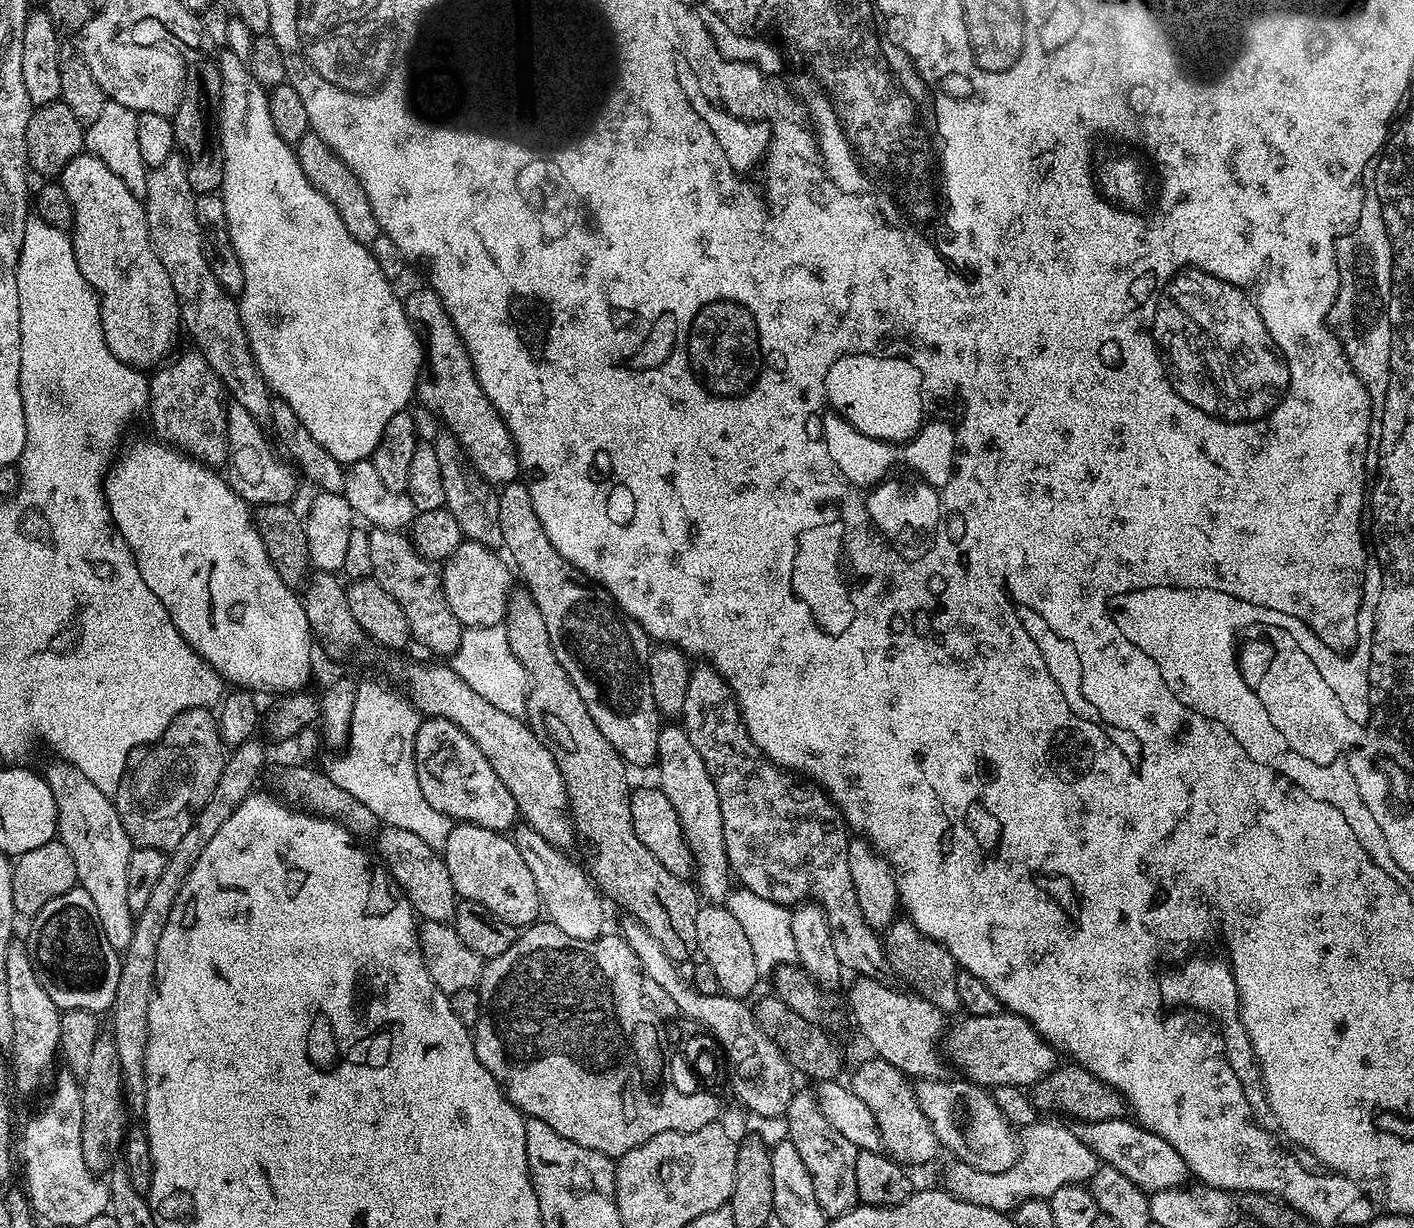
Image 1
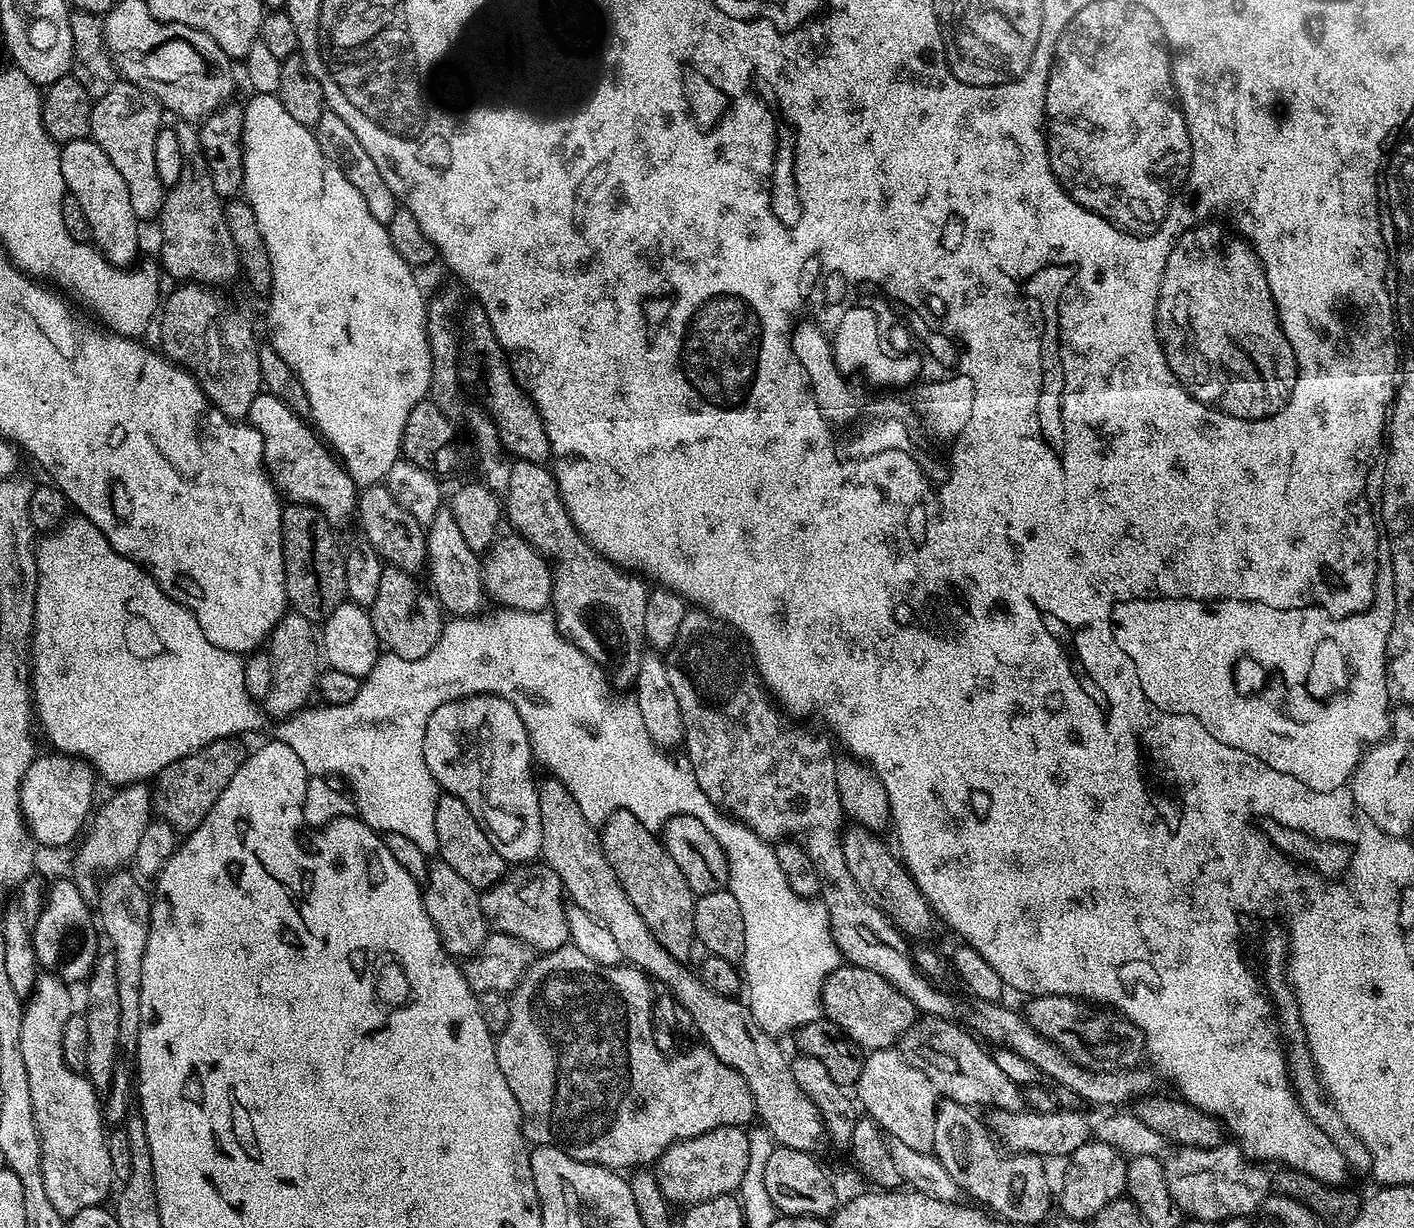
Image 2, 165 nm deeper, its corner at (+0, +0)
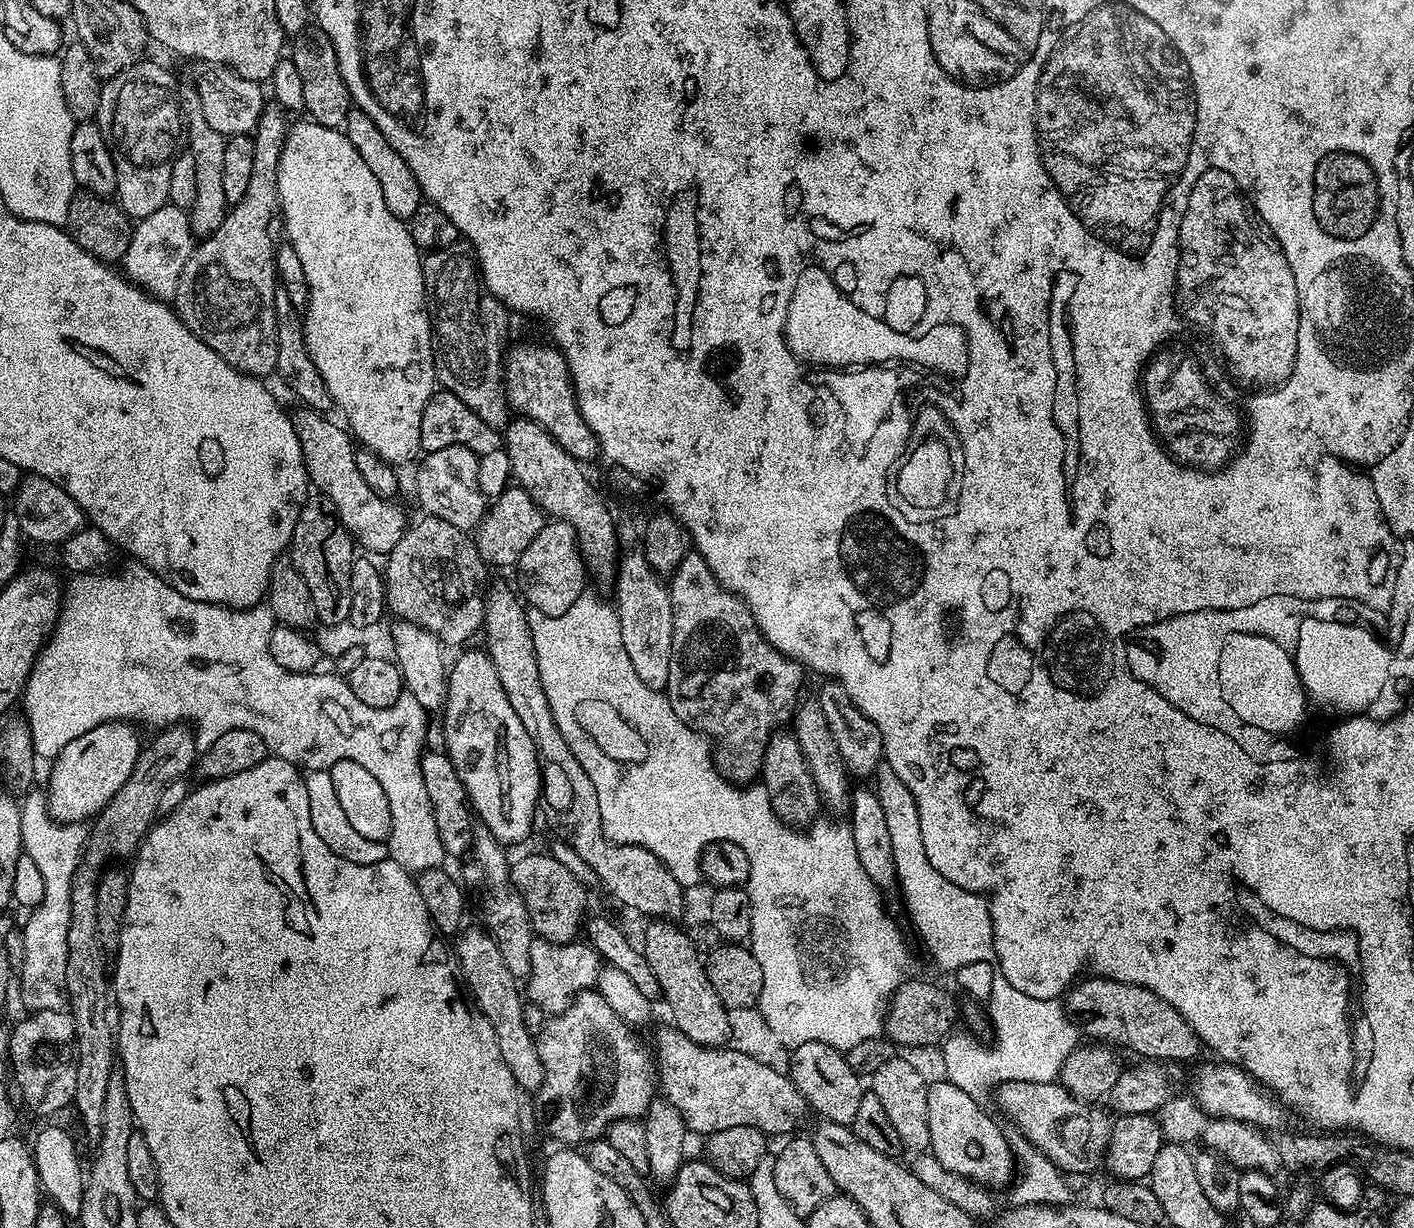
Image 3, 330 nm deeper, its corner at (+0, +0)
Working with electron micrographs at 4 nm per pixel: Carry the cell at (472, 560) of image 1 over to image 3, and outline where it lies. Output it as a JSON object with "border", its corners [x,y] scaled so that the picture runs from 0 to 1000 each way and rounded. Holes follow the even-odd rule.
{"border":[[[399,423],[385,426],[380,438],[378,438],[378,441],[369,448],[369,454],[364,461],[364,466],[365,472],[368,475],[367,485],[374,493],[376,491],[378,498],[383,502],[400,500],[400,497],[403,497],[403,493],[406,493],[406,490],[409,490],[414,480],[413,456],[410,454],[406,432]]]}

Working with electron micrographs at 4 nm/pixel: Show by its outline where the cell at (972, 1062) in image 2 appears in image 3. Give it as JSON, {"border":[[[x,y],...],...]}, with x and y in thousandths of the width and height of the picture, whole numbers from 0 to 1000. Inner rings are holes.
{"border":[[[712,880],[706,886],[707,902],[719,914],[722,926],[736,937],[753,956],[774,955],[781,947],[786,912],[777,906],[777,901],[760,894],[748,881]]]}

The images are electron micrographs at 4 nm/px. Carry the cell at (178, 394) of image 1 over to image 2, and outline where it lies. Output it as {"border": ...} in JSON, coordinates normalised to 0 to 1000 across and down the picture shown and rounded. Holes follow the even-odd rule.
{"border":[[[130,230],[117,240],[112,254],[113,280],[115,289],[132,300],[147,322],[147,327],[163,342],[172,343],[177,327],[185,318],[182,298],[182,276],[178,257],[158,241],[158,237],[146,231]],[[116,283],[116,283],[115,283]]]}

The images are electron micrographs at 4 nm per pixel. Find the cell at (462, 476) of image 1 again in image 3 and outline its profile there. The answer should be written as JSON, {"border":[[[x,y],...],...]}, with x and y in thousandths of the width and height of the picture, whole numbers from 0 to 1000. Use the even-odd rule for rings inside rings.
{"border":[[[306,204],[298,212],[300,243],[303,249],[303,260],[306,261],[306,294],[308,299],[308,312],[313,318],[327,324],[327,327],[330,327],[330,331],[344,344],[344,347],[356,350],[359,348],[361,341],[355,299],[358,292],[356,270],[359,267],[361,255],[352,243],[349,243],[349,239],[345,238],[337,213],[331,208],[325,208],[322,204]]]}

